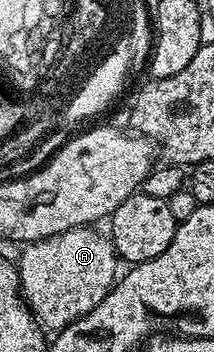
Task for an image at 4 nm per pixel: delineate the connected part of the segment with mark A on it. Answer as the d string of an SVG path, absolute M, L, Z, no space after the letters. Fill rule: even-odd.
M90 226L73 228L21 249L22 257L17 257L16 267L22 298L43 329L67 328L92 311L119 279L120 257L114 251L114 243L94 231L98 230Z

